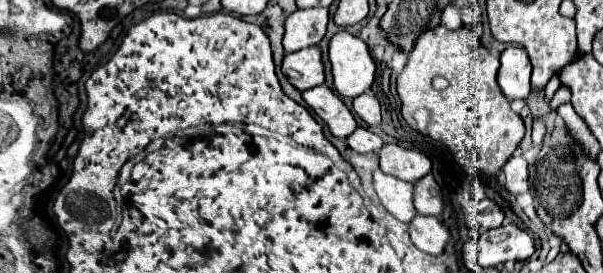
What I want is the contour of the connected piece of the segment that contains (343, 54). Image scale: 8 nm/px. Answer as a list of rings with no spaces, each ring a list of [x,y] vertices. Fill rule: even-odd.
[[[347,30],[337,32],[329,42],[333,86],[341,98],[355,98],[367,92],[375,80],[375,64],[367,44]]]

